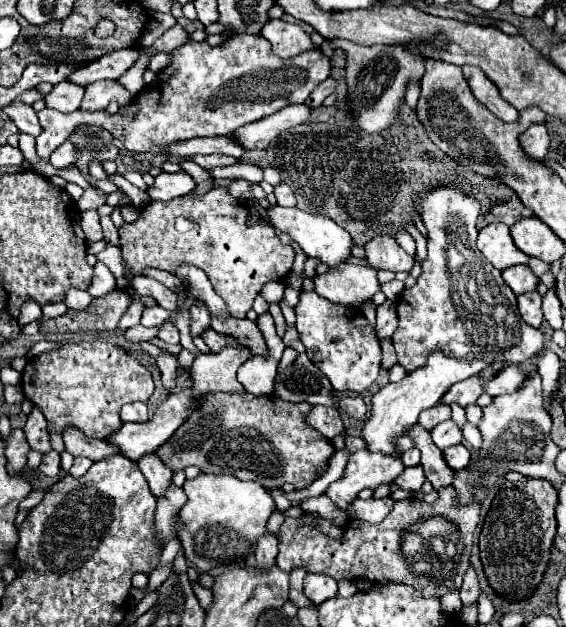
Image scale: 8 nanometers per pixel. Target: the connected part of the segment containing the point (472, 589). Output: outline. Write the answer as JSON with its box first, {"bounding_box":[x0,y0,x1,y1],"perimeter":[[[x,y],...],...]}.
{"bounding_box":[460,564,480,606],"perimeter":[[[470,564],[470,566],[468,566],[468,570],[466,570],[466,574],[464,574],[462,588],[460,588],[460,598],[462,598],[462,604],[464,604],[464,606],[476,604],[478,594],[480,594],[480,586],[478,586],[478,574],[476,574],[474,566]]]}

